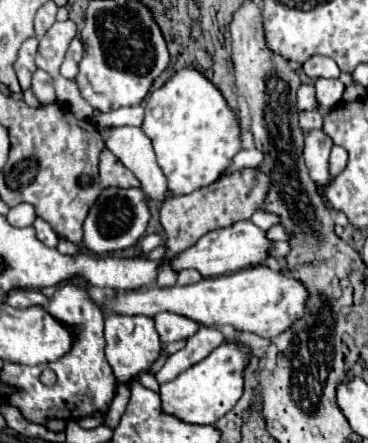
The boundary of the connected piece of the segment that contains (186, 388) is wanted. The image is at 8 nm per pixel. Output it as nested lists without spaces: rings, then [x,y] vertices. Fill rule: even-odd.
[[[225,341],[203,361],[183,371],[169,383],[161,385],[163,411],[187,423],[209,425],[235,407],[243,395],[243,371],[251,359],[251,349],[239,341]]]

